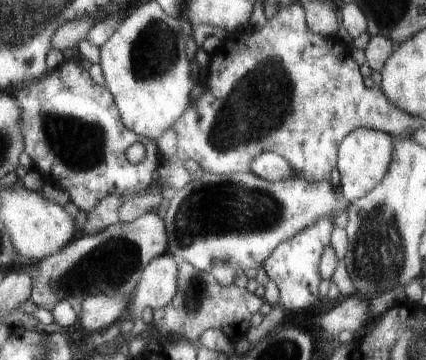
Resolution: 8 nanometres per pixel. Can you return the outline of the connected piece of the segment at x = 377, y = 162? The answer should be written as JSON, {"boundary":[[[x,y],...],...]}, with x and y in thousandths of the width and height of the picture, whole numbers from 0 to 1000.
{"boundary":[[[852,353],[824,367],[805,389],[791,439],[791,464],[800,492],[793,525],[805,547],[826,564],[869,536],[915,472],[923,433],[925,389],[915,372]]]}

